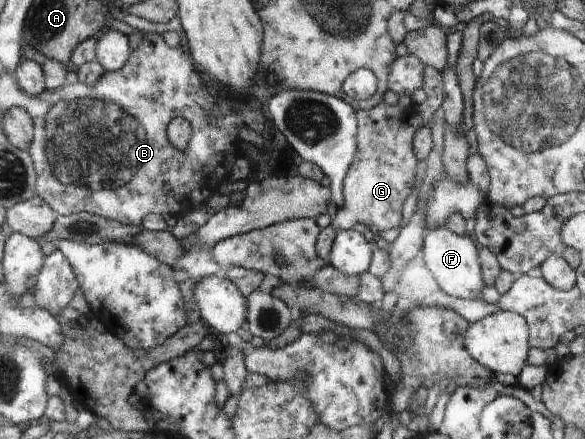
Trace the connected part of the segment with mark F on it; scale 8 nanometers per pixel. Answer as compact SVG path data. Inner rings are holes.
M446 226L427 228L422 249L426 268L432 274L436 285L442 292L458 299L482 299L483 282L482 264L479 263L479 249L471 234L458 236Z

